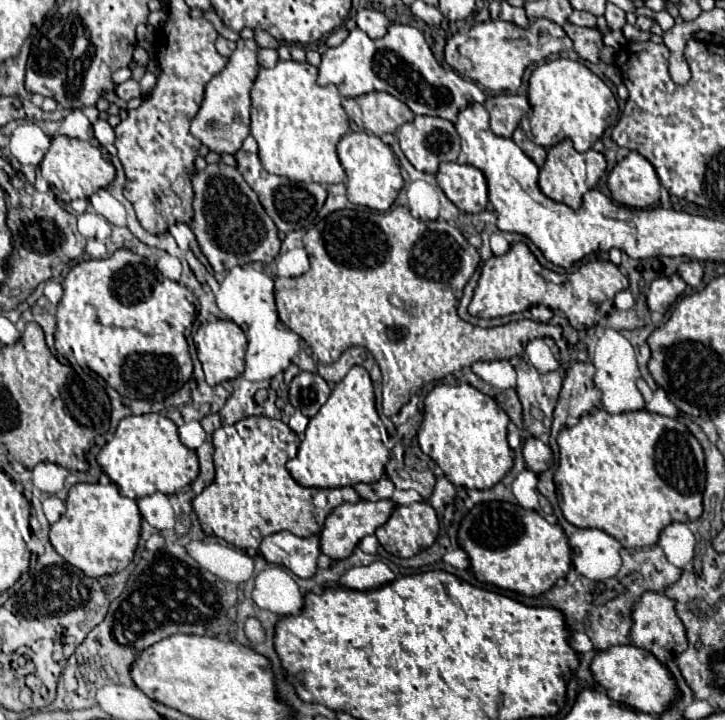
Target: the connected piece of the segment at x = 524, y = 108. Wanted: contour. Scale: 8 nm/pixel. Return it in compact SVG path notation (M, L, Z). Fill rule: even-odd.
M497 94L485 100L485 108L491 114L493 134L511 138L521 118L529 112L529 100L517 94Z

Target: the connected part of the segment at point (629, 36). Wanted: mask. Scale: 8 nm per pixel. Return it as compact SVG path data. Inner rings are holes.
M626 23L625 26L622 28L622 32L624 37L631 42L644 42L648 41L651 37L651 33L649 31L640 31L635 26L628 23Z

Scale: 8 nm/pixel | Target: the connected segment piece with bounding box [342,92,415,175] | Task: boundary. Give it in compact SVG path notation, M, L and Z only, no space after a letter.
M369 92L365 96L345 99L342 106L347 116L349 115L349 119L352 115L350 120L365 131L369 130L375 136L381 136L381 140L391 147L399 160L402 175L412 173L414 167L401 151L396 137L397 128L413 120L415 116L405 102L397 100L387 92Z

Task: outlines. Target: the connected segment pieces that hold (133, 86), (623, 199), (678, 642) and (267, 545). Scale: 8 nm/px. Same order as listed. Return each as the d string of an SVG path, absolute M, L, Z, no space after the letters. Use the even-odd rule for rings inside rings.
M133 78L127 80L127 82L123 82L123 84L119 84L115 92L117 92L117 96L123 98L123 100L131 100L131 98L139 98L139 96L141 96L139 82L133 80Z
M629 152L629 156L613 168L607 186L611 198L629 208L649 208L659 202L659 176L639 152Z
M645 592L641 600L633 604L633 628L629 630L629 638L637 648L647 650L661 662L677 658L687 648L687 636L683 622L675 614L675 600L655 592Z
M283 530L263 538L261 554L269 564L283 566L299 578L311 578L317 570L317 556L321 554L319 536L299 538Z

